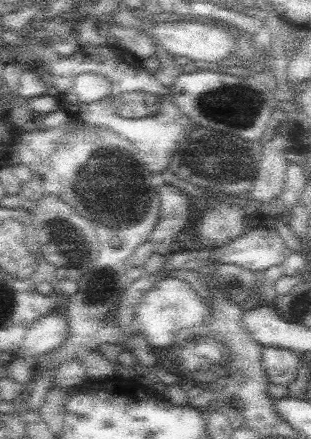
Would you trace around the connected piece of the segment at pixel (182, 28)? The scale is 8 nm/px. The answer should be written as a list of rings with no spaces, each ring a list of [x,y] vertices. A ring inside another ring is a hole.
[[[192,20],[152,24],[154,42],[172,56],[186,56],[200,62],[220,62],[234,52],[234,36],[212,24]]]

